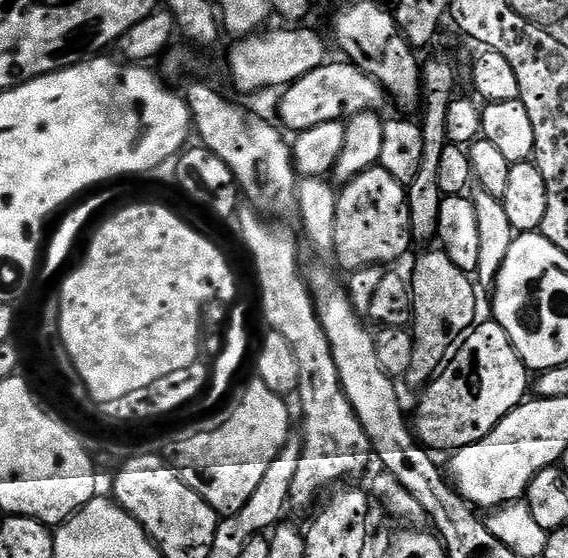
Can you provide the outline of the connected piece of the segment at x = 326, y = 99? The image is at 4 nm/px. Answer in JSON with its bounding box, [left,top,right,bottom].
[276,63,387,134]

